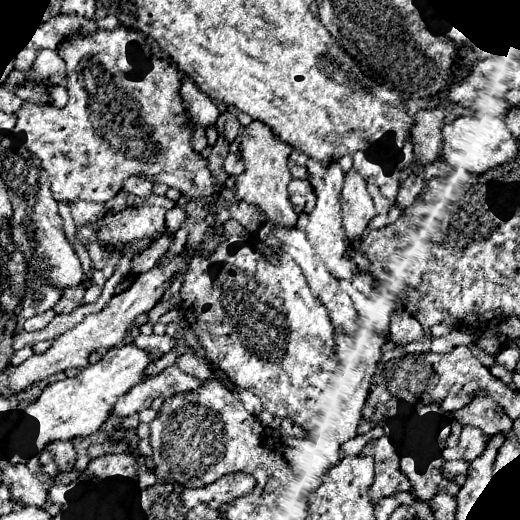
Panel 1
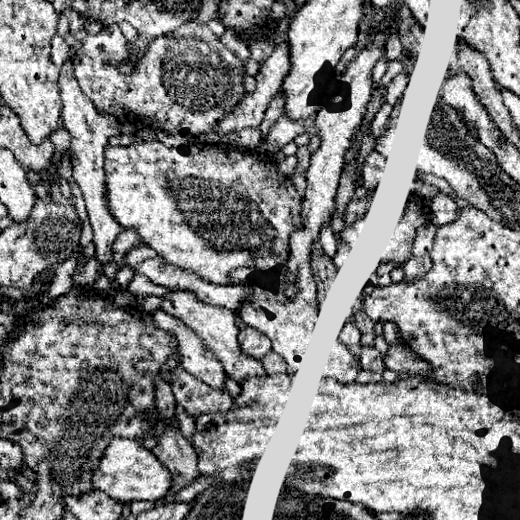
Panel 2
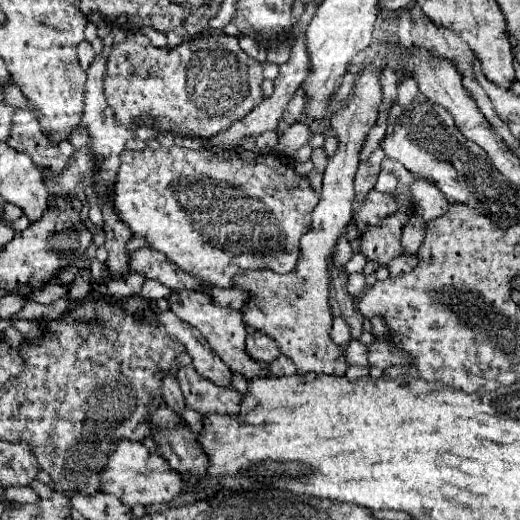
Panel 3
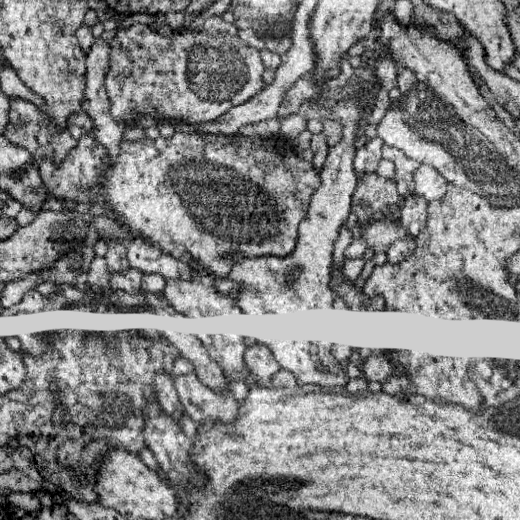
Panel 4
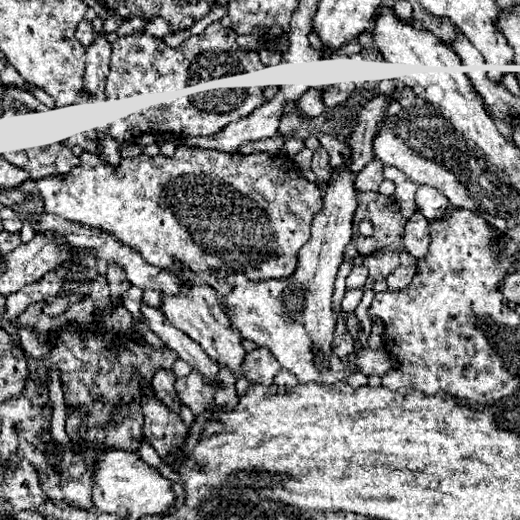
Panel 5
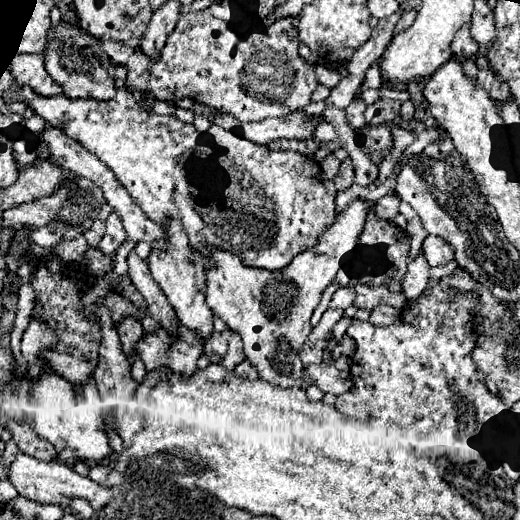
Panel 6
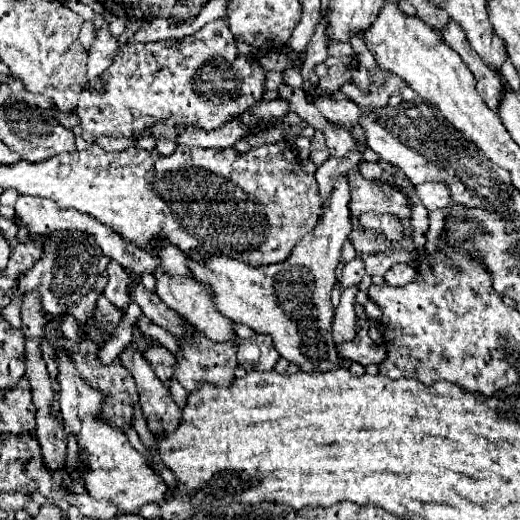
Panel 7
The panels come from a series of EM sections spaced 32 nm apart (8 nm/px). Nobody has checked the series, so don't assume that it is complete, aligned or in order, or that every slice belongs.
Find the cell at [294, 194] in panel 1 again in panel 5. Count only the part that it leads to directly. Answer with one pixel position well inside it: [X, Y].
[259, 367]

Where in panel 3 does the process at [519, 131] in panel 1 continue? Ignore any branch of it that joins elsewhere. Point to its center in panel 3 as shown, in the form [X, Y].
[100, 509]

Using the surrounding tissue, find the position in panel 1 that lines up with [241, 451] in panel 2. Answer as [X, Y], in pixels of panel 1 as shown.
[372, 109]

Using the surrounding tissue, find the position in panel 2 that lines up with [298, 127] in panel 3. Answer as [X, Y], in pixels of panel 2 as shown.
[282, 122]

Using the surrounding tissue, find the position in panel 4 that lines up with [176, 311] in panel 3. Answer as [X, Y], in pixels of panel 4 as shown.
[176, 305]

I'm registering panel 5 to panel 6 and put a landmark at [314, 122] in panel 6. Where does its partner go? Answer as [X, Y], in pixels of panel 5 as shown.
[275, 118]

